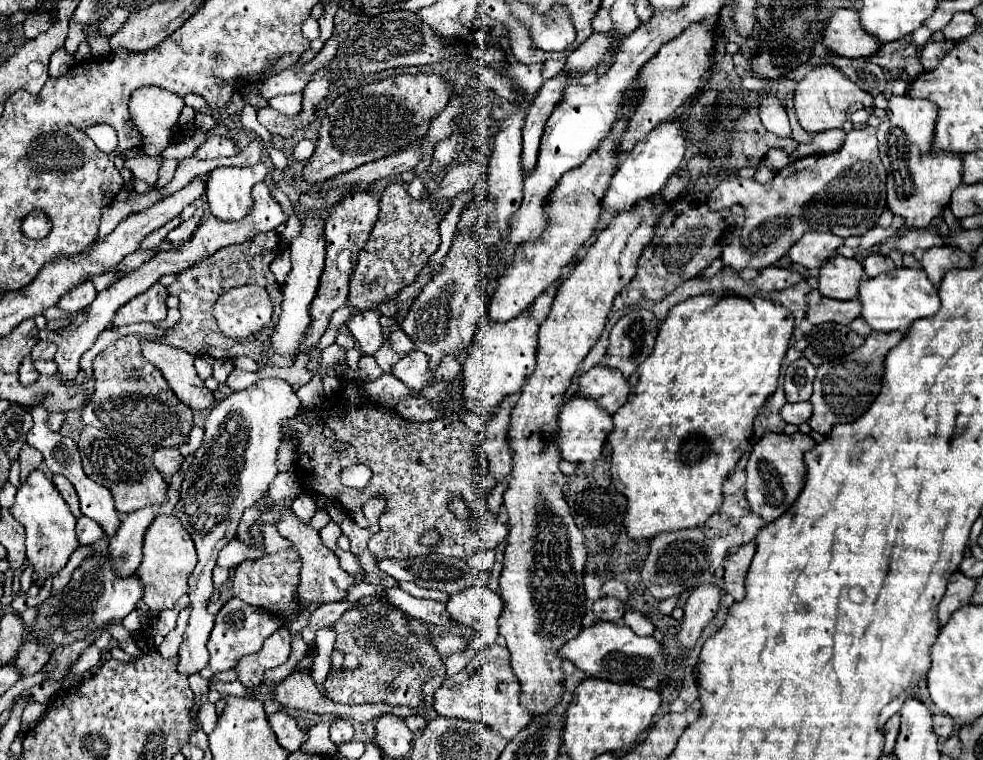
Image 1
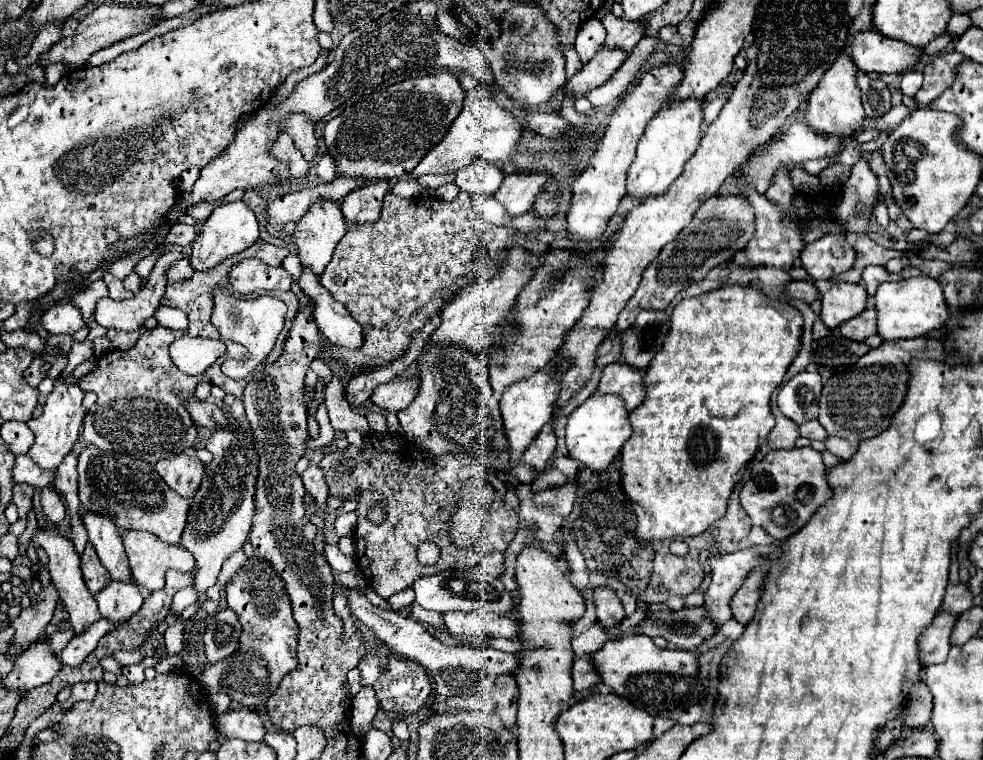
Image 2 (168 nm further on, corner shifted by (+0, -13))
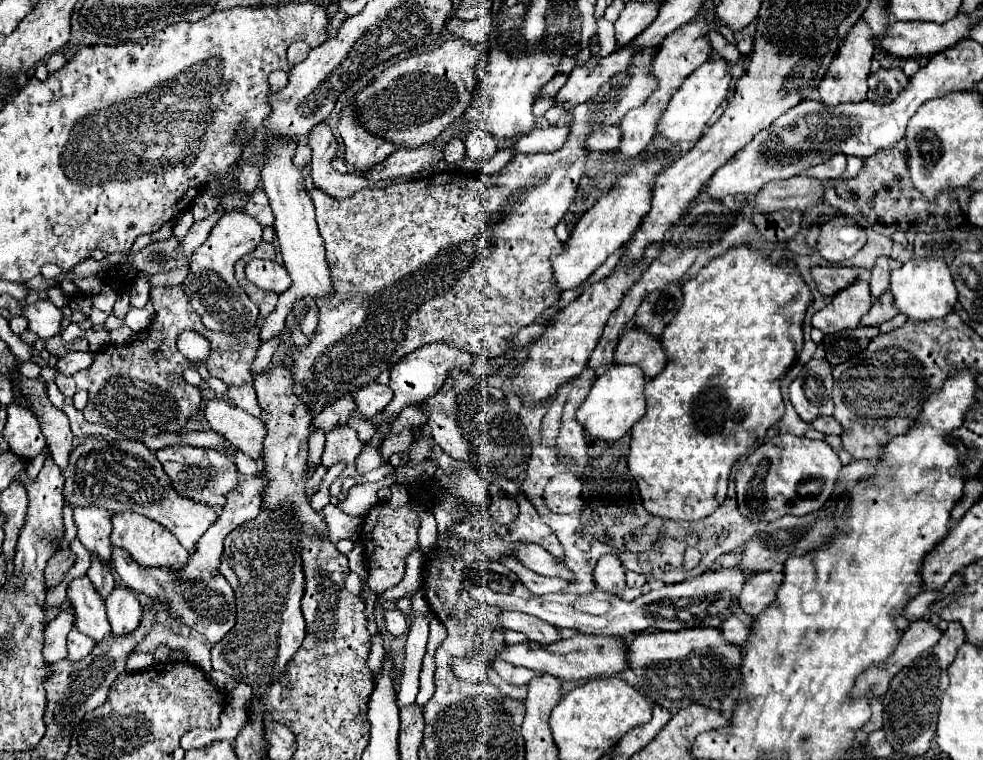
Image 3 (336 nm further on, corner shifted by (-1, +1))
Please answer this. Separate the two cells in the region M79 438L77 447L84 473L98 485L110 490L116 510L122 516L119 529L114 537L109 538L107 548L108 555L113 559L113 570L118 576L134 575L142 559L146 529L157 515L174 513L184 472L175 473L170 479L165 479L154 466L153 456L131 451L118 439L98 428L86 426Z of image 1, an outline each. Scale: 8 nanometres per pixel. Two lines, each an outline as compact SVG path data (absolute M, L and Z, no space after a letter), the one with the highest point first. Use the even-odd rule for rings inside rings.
M86 426L79 438L77 447L84 473L98 485L110 490L116 510L122 517L138 508L167 503L169 483L154 466L153 456L139 455L107 432L91 426Z
M184 472L175 473L167 479L169 486L167 495L169 500L161 506L146 506L138 508L121 518L119 529L114 537L109 538L107 553L113 559L113 570L118 576L131 576L140 566L142 559L143 540L146 529L157 515L174 513L178 503L179 491L184 478Z

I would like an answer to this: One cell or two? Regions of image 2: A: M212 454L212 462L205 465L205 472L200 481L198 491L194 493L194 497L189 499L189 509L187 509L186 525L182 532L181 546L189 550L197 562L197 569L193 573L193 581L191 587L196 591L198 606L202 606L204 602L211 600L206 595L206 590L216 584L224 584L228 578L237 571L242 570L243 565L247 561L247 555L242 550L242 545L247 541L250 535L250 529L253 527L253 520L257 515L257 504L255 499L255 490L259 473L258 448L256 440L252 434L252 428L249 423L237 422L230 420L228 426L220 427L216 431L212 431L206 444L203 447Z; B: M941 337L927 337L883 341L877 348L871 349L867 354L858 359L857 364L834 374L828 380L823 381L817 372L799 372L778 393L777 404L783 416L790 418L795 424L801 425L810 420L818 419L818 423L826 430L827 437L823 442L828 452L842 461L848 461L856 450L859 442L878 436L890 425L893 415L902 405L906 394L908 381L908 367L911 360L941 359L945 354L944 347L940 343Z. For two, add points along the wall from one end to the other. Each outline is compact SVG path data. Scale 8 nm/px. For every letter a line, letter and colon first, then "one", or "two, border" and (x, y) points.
A: two, border (241, 549), (236, 549), (223, 562), (217, 578)
B: two, border (823, 381), (818, 401), (817, 418)

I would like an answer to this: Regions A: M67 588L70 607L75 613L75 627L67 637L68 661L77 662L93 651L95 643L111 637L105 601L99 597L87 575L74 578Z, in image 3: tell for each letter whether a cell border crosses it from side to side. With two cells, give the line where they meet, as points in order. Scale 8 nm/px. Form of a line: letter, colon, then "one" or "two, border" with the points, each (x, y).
A: two, border (75, 629), (86, 635), (96, 642)

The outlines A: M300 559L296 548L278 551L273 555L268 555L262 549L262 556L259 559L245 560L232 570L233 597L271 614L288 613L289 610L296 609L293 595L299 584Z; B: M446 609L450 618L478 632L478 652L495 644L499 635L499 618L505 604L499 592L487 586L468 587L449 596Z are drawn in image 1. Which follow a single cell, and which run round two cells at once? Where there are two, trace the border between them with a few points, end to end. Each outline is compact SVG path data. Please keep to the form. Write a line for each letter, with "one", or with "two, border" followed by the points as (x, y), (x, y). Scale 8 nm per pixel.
A: one
B: one

